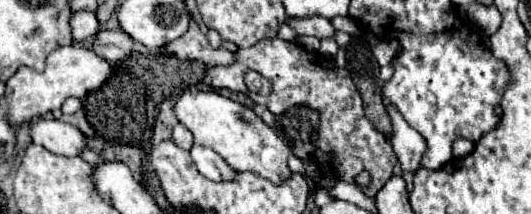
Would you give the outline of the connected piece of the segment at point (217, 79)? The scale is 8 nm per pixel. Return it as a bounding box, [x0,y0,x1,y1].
[166,19,396,197]

